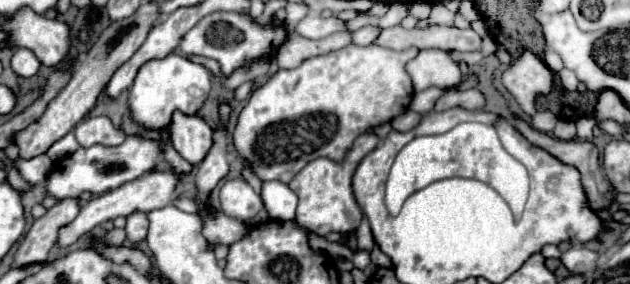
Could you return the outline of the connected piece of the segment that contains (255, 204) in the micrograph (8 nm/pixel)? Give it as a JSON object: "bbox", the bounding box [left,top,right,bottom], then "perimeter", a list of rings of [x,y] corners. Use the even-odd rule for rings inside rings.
{"bbox":[220,178,262,220],"perimeter":[[[236,178],[220,188],[220,210],[226,216],[250,220],[262,210],[262,200],[242,178]]]}

